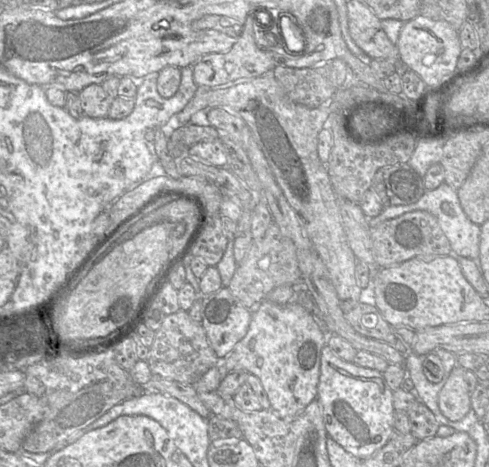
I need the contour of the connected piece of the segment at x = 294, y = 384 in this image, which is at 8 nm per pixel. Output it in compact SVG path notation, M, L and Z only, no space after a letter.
M263 300L255 309L250 310L252 317L247 334L226 358L220 360L224 360L228 372L245 370L257 376L268 396L271 409L282 418L294 418L301 414L313 400L317 400L321 353L329 333L311 312L297 302L279 305Z

